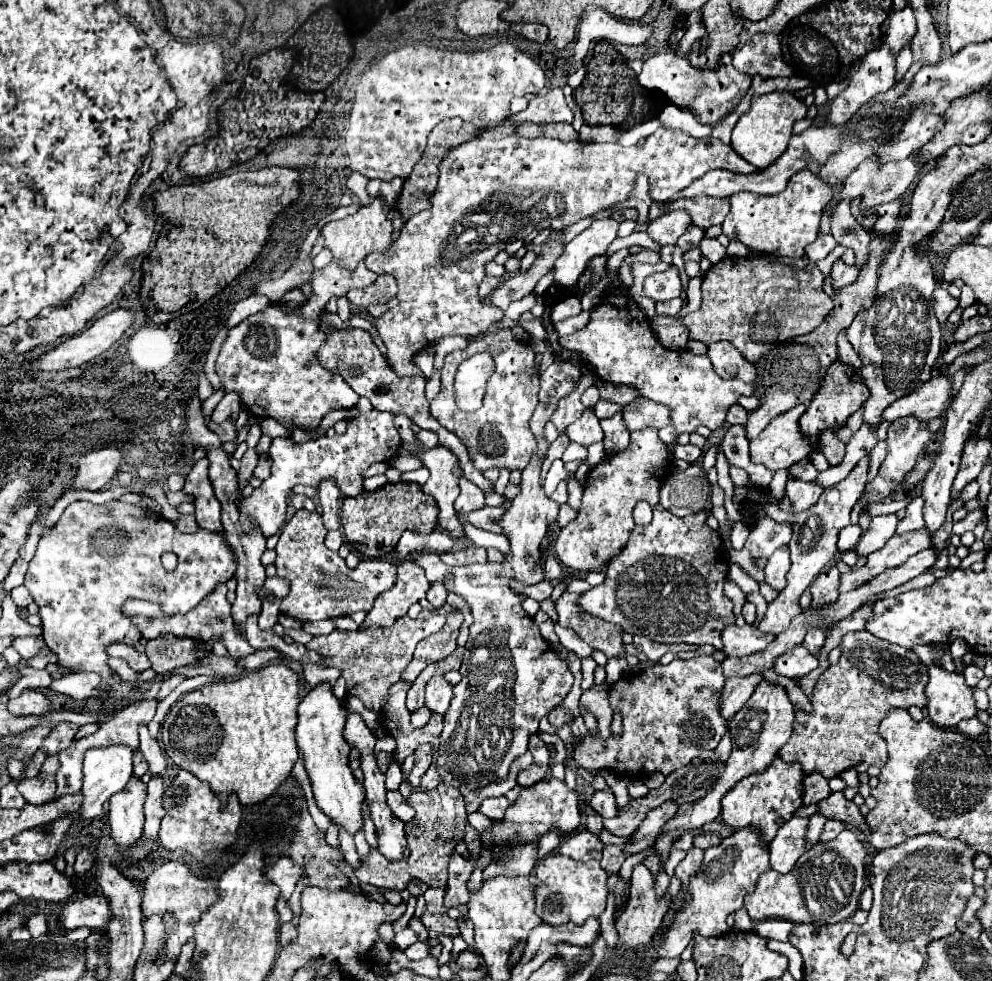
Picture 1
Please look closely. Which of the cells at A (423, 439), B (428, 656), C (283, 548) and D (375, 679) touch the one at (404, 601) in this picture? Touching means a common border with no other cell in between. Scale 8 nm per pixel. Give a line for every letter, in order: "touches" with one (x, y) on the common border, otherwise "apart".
A: apart
B: apart
C: touches (386, 589)
D: touches (383, 626)

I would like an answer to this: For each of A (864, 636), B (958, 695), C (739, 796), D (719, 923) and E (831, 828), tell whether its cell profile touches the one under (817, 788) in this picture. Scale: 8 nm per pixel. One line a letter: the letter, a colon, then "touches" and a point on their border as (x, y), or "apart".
A: touches (818, 773)
B: apart
C: touches (803, 790)
D: apart
E: apart

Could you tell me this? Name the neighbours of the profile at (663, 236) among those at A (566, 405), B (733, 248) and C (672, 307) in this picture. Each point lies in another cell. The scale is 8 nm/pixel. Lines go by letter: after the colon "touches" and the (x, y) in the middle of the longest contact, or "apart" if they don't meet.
A: apart
B: apart
C: apart

